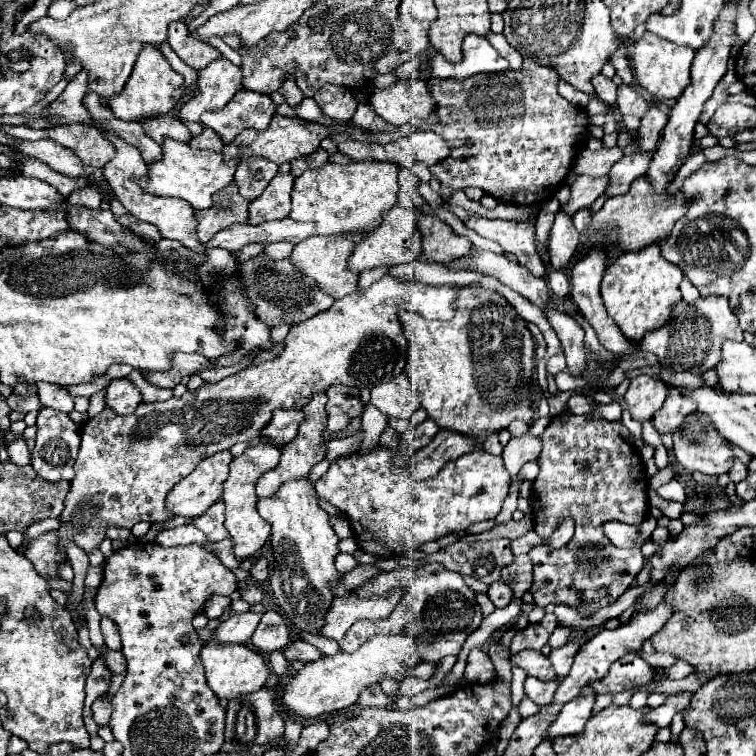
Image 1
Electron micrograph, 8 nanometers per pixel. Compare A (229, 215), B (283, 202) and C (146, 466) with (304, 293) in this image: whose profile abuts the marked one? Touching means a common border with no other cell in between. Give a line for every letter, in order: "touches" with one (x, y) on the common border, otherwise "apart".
A: apart
B: apart
C: touches (314, 315)

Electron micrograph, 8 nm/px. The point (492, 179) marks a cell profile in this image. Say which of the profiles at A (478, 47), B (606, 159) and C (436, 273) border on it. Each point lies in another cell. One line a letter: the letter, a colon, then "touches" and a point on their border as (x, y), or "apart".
A: touches (446, 77)
B: touches (573, 159)
C: apart

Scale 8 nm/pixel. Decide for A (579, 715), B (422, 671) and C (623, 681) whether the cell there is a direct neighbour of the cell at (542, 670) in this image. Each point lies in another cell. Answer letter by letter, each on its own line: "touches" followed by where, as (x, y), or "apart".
A: apart
B: apart
C: apart

